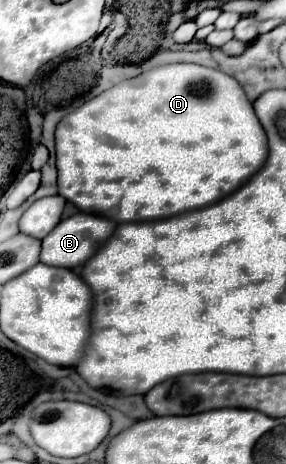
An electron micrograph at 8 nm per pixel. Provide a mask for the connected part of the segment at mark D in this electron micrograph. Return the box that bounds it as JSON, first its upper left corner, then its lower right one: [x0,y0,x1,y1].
[55,64,267,222]

